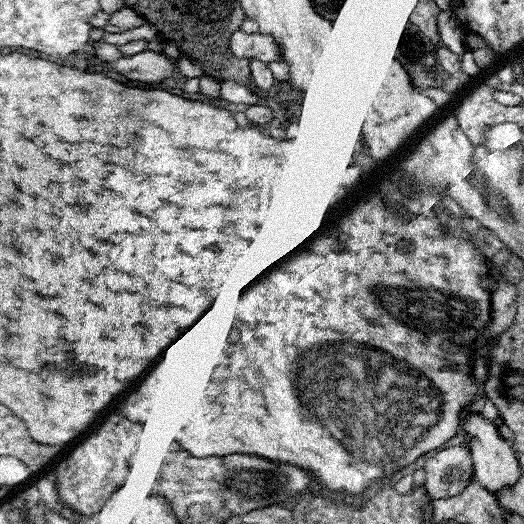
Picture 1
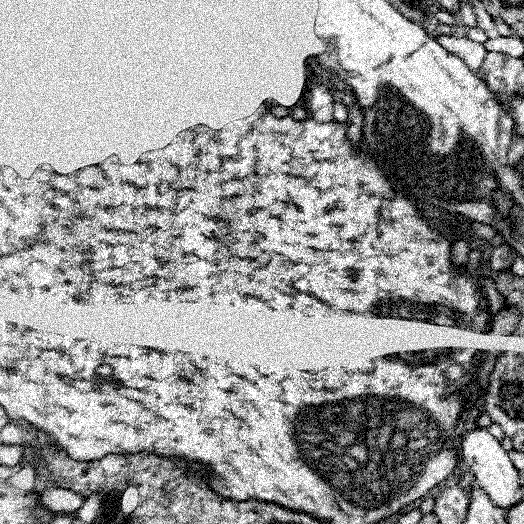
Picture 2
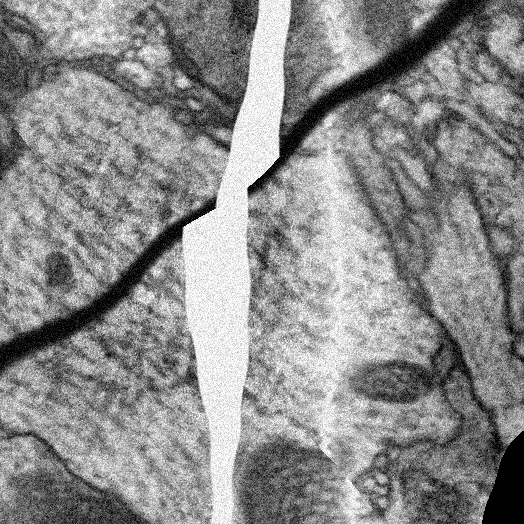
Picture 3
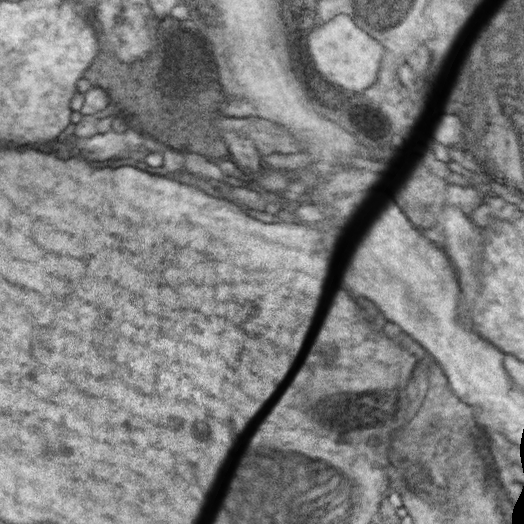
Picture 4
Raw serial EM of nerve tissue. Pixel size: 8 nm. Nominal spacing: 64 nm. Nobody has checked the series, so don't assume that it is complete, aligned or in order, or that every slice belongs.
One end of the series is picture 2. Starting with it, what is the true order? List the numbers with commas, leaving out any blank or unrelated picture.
2, 1, 4, 3

